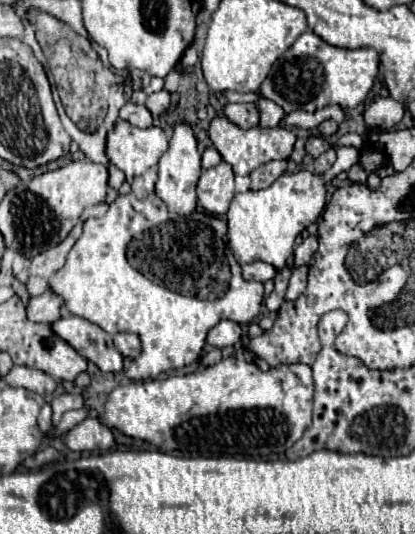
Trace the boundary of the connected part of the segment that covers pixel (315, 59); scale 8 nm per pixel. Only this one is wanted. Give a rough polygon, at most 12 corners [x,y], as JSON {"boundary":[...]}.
{"boundary":[[312,29],[272,65],[260,95],[292,113],[356,107],[378,53]]}

